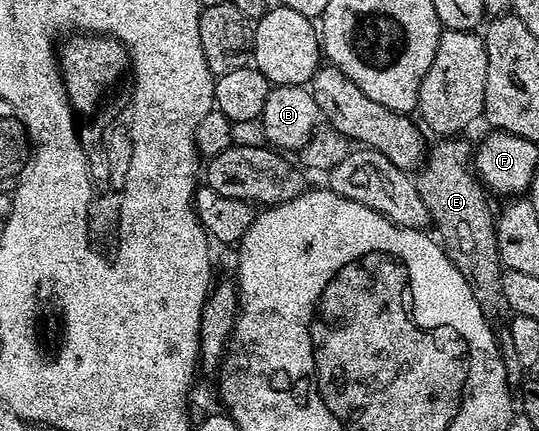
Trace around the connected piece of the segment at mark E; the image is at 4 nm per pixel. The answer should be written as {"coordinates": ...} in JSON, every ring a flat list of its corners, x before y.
{"coordinates":[[444,136,436,140,433,146,431,143,414,179,422,203,428,209,431,225,436,226,435,233,440,245,448,253,448,259,454,268,458,268,458,272,462,272,462,276,466,276,466,284,470,284,474,300,478,300,484,311,492,312,502,302,502,267,496,239,496,219,494,210,488,207,489,191,472,167,473,143,463,142,462,139,460,136]]}

